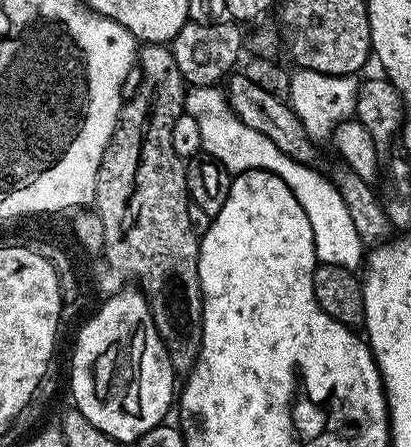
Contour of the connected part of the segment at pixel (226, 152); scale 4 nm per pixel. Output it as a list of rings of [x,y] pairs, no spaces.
[[[194,87],[186,94],[185,112],[196,119],[200,129],[201,148],[214,160],[219,161],[223,169],[231,174],[245,173],[247,169],[267,169],[284,179],[286,186],[296,195],[300,207],[304,207],[304,215],[308,215],[308,223],[312,223],[312,239],[314,240],[314,256],[323,265],[335,265],[345,269],[357,270],[364,261],[364,246],[360,235],[356,235],[356,226],[352,223],[352,215],[348,215],[348,207],[334,186],[329,176],[321,177],[309,164],[293,161],[288,155],[281,153],[260,131],[252,131],[232,112],[230,102],[220,95],[214,87]]]

